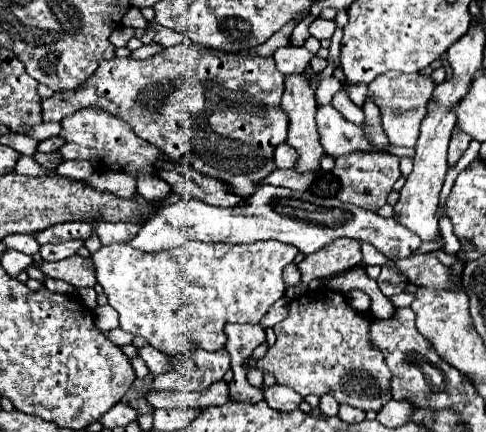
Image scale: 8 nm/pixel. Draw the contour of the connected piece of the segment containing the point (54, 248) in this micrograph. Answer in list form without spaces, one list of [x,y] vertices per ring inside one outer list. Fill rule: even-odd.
[[[81,239],[65,241],[65,243],[53,243],[53,245],[42,245],[39,254],[44,261],[59,261],[71,257],[84,246]]]

